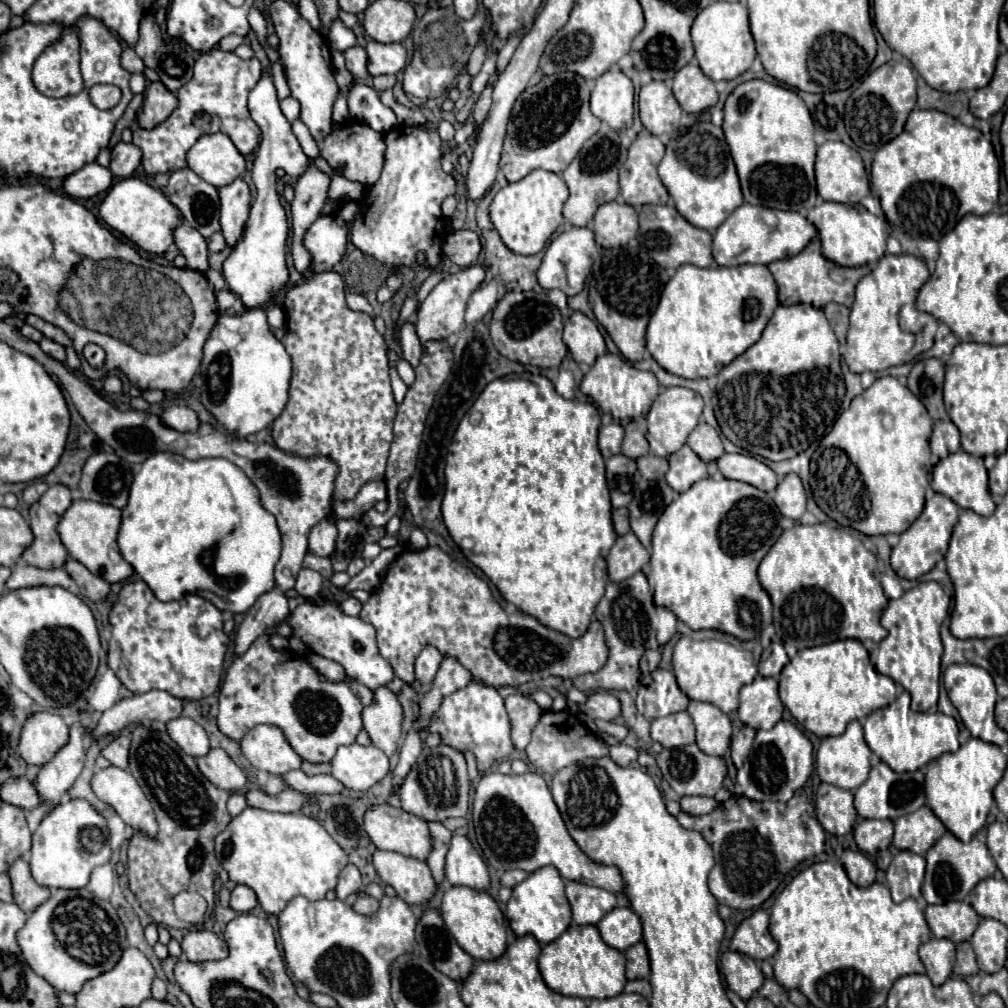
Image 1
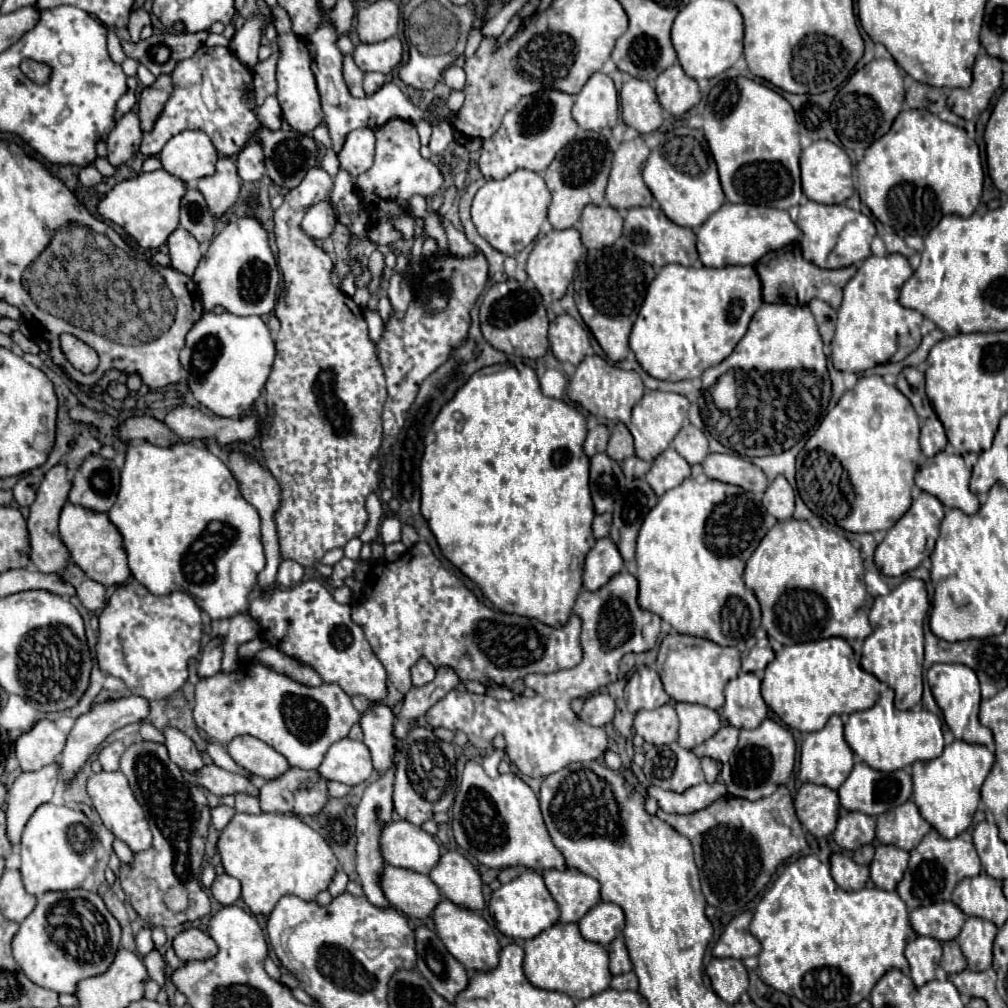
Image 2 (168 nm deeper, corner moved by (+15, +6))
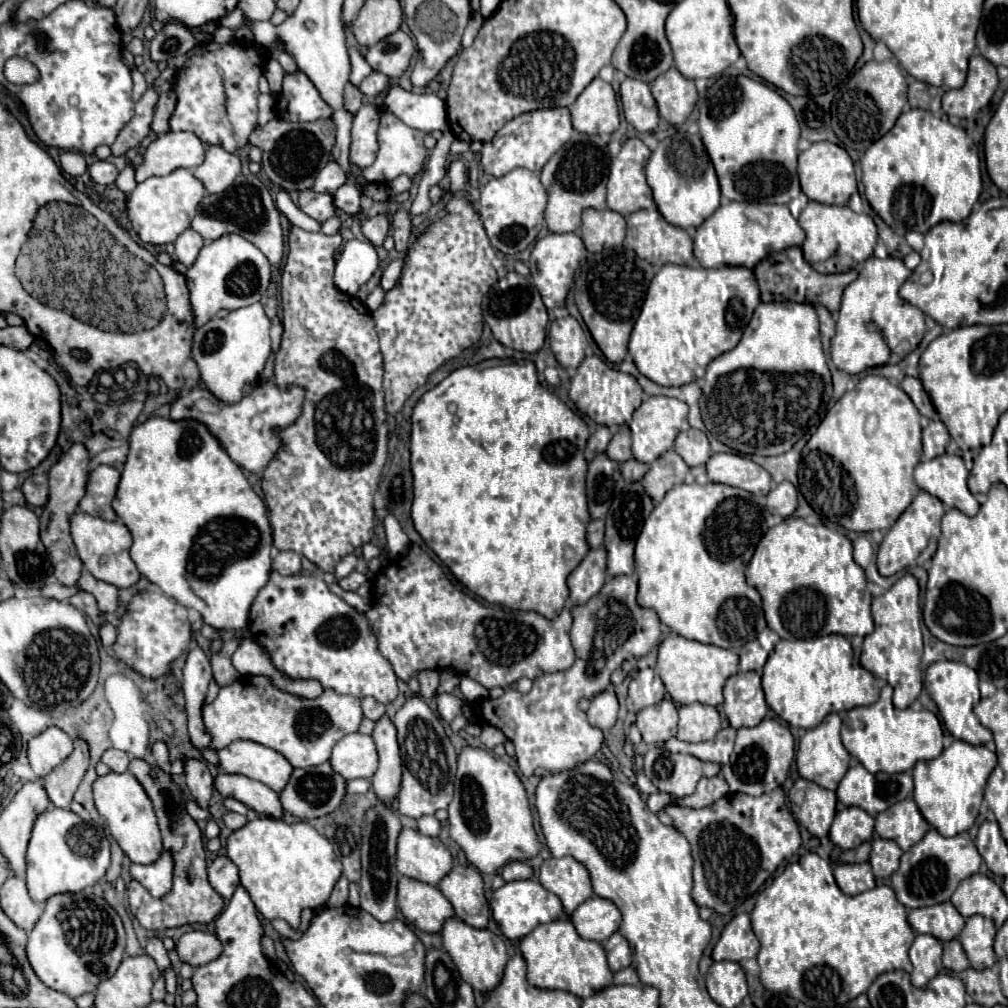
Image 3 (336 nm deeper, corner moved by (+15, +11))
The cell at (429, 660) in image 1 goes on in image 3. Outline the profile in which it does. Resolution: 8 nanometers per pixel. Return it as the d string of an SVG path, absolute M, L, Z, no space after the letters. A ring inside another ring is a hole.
M425 669L425 671L419 671L417 679L421 683L421 695L427 699L435 697L435 689L439 685L439 673L435 669Z

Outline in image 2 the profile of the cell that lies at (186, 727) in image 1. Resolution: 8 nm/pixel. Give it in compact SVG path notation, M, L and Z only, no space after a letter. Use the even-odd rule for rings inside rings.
M171 726L165 728L163 734L165 734L165 746L167 746L167 752L169 752L169 758L181 770L197 774L205 766L199 750L195 748L195 744L191 742L189 736L185 736L181 730L171 728Z

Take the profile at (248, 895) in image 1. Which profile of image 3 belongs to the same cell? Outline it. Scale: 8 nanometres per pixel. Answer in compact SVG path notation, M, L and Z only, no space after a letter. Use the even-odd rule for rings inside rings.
M217 857L207 871L209 871L209 883L211 883L211 887L221 897L229 899L235 893L237 885L239 885L237 867L233 865L233 861L227 859L227 857Z

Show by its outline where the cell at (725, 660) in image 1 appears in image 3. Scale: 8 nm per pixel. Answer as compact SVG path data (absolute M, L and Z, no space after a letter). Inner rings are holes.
M671 633L659 645L659 657L657 657L655 671L663 679L663 685L675 703L687 705L687 703L697 701L697 703L715 707L723 703L725 681L739 671L739 655L731 649L705 645L699 641L685 639L677 633Z

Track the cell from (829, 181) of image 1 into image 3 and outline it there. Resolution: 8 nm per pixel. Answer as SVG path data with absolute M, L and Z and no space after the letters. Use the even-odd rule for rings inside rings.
M817 141L807 151L799 153L799 181L801 181L801 191L811 201L827 205L847 205L849 197L857 191L855 169L849 153L831 141Z

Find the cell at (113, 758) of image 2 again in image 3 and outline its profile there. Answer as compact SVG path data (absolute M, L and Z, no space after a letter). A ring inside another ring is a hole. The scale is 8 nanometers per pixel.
M107 749L101 757L101 761L111 769L111 771L117 771L117 773L123 773L127 771L127 765L129 765L129 757L125 751L119 751L119 749Z

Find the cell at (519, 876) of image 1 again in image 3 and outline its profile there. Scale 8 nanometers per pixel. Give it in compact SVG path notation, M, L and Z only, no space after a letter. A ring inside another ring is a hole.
M513 861L513 863L507 863L501 871L501 877L505 881L515 881L515 879L531 879L533 877L533 869L523 863L523 861Z

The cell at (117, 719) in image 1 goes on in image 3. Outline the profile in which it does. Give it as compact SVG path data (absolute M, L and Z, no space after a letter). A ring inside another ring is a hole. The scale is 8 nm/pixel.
M77 737L73 753L57 765L47 777L45 777L45 789L55 807L69 807L73 801L73 793L77 791L87 767L89 767L89 745L85 739Z

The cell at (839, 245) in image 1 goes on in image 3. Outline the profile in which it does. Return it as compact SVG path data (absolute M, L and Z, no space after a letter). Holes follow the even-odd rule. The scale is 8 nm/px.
M809 201L809 205L799 215L799 225L805 231L805 241L801 245L803 255L813 269L819 273L843 273L865 261L873 255L873 247L877 241L875 221L858 206L857 212L839 205L825 205L817 201Z

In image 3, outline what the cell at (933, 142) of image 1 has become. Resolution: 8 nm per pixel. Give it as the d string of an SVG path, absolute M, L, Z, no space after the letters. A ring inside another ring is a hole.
M927 109L903 111L895 127L865 151L859 165L869 205L899 235L905 235L907 231L927 233L941 221L963 221L981 194L981 163L977 145L963 127L955 127Z

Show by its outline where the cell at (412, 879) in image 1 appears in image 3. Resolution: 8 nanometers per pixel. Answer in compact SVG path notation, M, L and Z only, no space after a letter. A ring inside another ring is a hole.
M411 877L399 879L397 905L407 921L427 933L441 931L443 921L455 915L449 899L437 887Z

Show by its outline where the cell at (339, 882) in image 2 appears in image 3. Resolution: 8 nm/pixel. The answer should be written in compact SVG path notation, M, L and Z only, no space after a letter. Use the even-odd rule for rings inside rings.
M339 877L329 901L327 901L327 907L345 907L347 905L347 879L345 877Z

